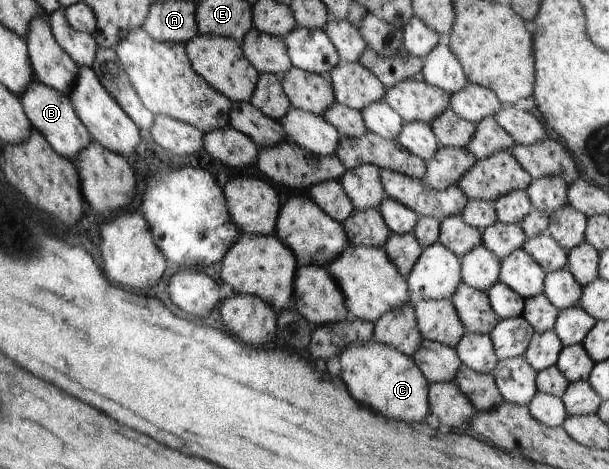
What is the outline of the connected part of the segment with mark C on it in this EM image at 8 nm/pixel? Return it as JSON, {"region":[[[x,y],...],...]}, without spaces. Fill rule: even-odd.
{"region":[[[369,340],[345,347],[338,359],[341,367],[340,376],[357,402],[373,408],[385,418],[391,416],[405,422],[421,422],[427,416],[430,411],[429,382],[412,357],[408,357],[395,347]]]}

